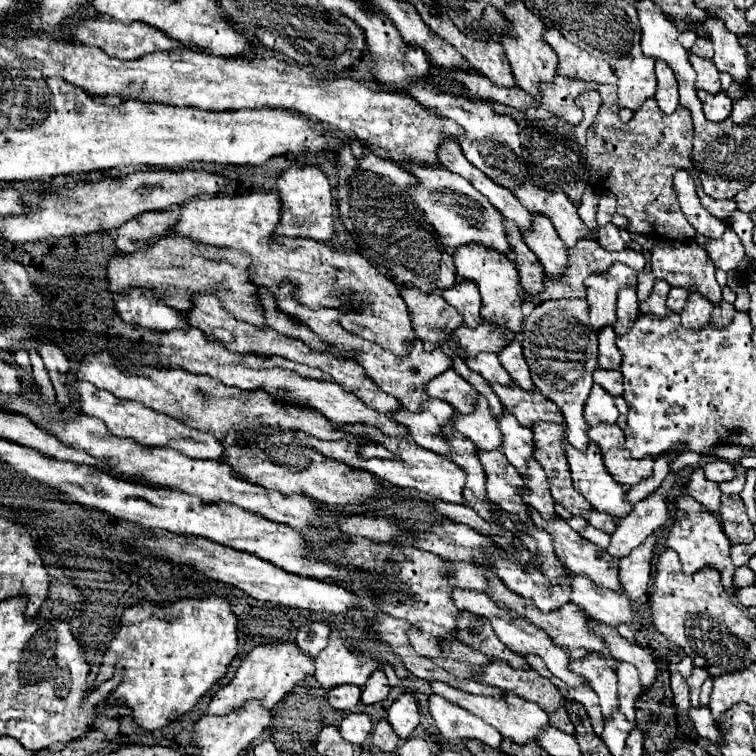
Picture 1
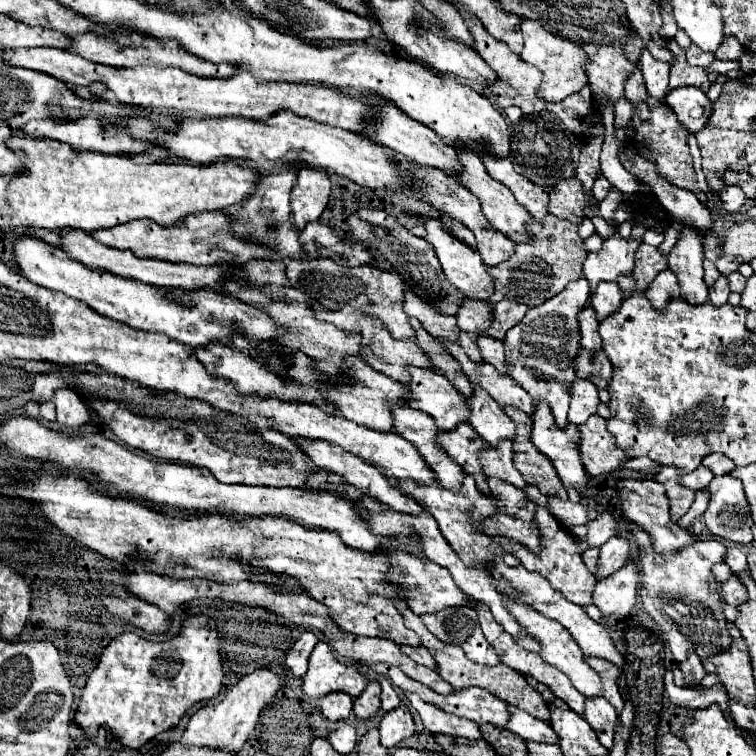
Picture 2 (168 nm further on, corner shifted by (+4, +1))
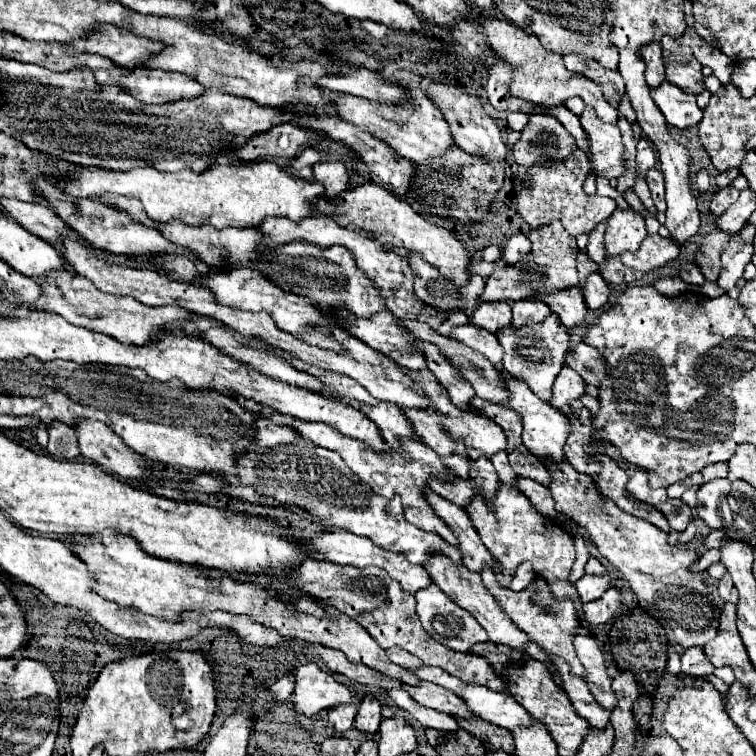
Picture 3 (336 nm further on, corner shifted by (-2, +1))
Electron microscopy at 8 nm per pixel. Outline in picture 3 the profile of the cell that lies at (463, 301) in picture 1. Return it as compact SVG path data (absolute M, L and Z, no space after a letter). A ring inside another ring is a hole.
M509 301L481 303L471 315L471 323L489 333L495 333L499 331L499 327L511 325L511 303Z

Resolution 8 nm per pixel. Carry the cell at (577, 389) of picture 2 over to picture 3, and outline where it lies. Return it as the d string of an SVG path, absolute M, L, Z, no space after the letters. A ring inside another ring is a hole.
M565 365L555 379L551 405L565 411L565 415L573 419L575 411L571 407L571 401L579 401L583 395L585 395L583 379L579 379L579 375L575 375L575 371L571 371L571 367Z

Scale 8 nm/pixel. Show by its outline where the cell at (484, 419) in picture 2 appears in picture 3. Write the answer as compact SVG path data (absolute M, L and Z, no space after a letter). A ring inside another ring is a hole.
M415 343L415 347L419 347L425 353L429 371L447 389L451 401L457 407L471 411L471 397L475 397L471 383L467 383L467 379L463 379L463 375L459 375L459 371L455 371L455 367L451 367L451 363L447 363L447 359L443 359L443 355L439 355L439 349L435 345Z

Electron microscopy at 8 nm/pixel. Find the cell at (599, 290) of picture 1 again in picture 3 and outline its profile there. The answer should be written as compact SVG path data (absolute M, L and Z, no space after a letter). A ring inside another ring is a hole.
M615 209L609 217L609 225L605 231L605 251L607 255L621 255L627 251L635 253L645 237L647 227L645 219L639 213L635 213L633 209Z

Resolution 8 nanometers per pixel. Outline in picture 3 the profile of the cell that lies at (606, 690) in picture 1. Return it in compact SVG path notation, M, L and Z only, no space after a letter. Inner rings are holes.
M489 567L483 569L481 577L483 577L483 585L485 585L485 587L489 589L489 593L499 601L501 609L515 621L515 625L517 625L521 631L525 631L525 633L529 635L529 639L531 639L533 643L537 643L537 645L539 645L541 649L545 649L547 653L553 653L553 655L565 659L565 661L569 663L573 675L579 675L581 679L587 677L587 671L585 671L585 667L579 663L579 657L575 655L575 647L573 647L573 639L575 639L577 627L579 627L579 617L577 617L577 611L575 611L575 607L573 607L571 601L555 601L549 611L543 611L541 607L537 607L535 603L531 603L533 597L531 597L531 591L529 591L529 589L511 591L511 589L499 587L499 583L497 583L497 579L495 579L495 575L493 575L493 571L491 571Z

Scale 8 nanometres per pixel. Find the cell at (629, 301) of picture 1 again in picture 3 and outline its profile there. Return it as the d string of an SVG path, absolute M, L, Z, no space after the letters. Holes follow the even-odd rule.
M593 273L583 287L583 297L585 297L587 307L601 309L603 305L609 303L609 295L611 295L611 289L609 289L607 281L603 281L599 273Z

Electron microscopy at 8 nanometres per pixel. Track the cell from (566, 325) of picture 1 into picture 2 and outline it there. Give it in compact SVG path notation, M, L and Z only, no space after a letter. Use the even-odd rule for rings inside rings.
M579 275L577 281L569 283L559 295L547 303L527 311L521 323L517 323L503 339L505 345L505 365L507 375L519 383L533 399L545 399L551 405L555 421L559 427L567 423L569 411L569 393L563 385L573 377L573 355L579 351L579 331L577 331L577 311L589 301L591 287L585 275Z

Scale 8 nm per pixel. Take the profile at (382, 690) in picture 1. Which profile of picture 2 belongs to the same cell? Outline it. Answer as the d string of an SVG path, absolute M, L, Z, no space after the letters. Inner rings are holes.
M369 683L367 687L365 687L365 691L355 699L355 703L353 703L353 711L355 711L355 715L359 717L359 719L369 719L369 717L373 717L377 711L379 711L379 707L381 707L381 699L379 699L379 695L381 695L381 689L379 689L379 683Z

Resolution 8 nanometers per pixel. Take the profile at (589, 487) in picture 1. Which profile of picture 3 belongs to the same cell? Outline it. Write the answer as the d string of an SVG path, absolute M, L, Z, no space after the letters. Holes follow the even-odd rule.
M503 371L503 375L505 375L505 385L509 389L509 407L515 409L523 417L523 443L525 443L525 447L543 461L547 461L547 459L551 459L553 463L567 461L567 457L563 453L563 445L565 445L565 439L571 431L569 417L563 411L555 411L555 407L551 407L547 401L541 401L527 387L527 383L509 377L505 371Z

